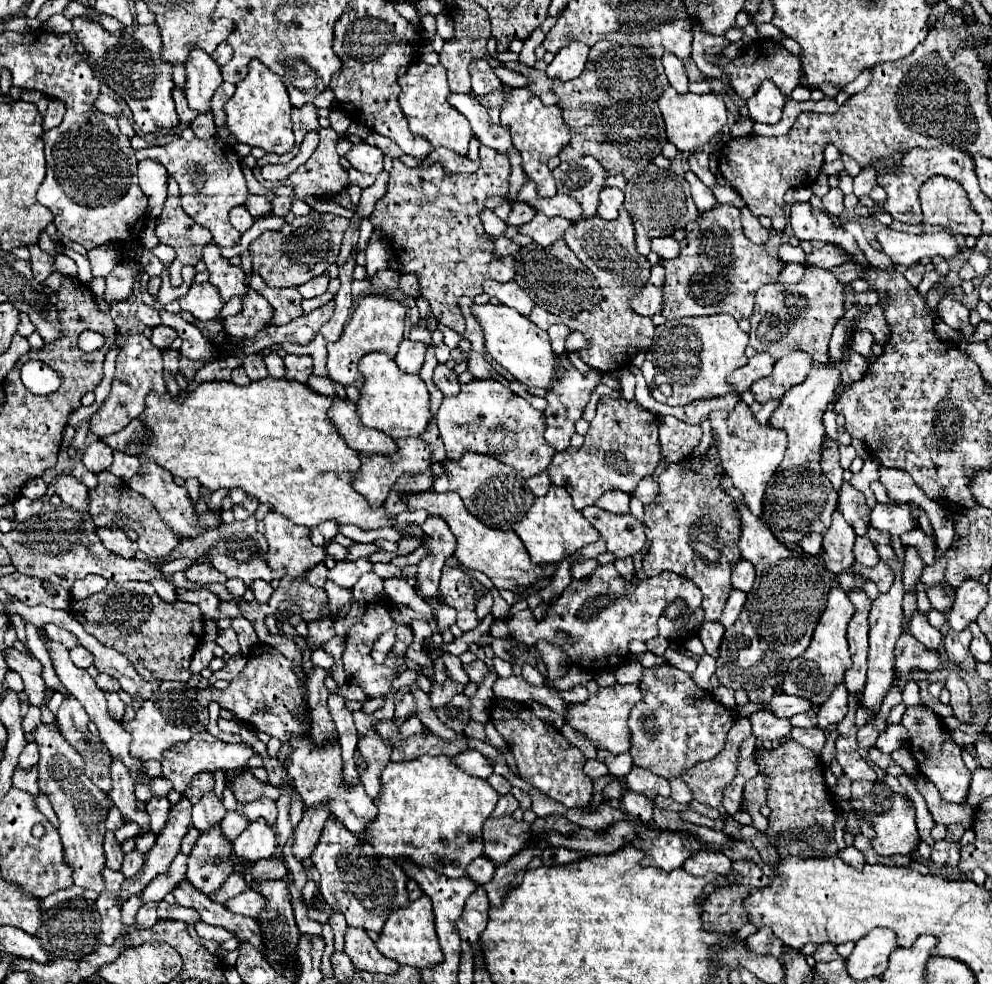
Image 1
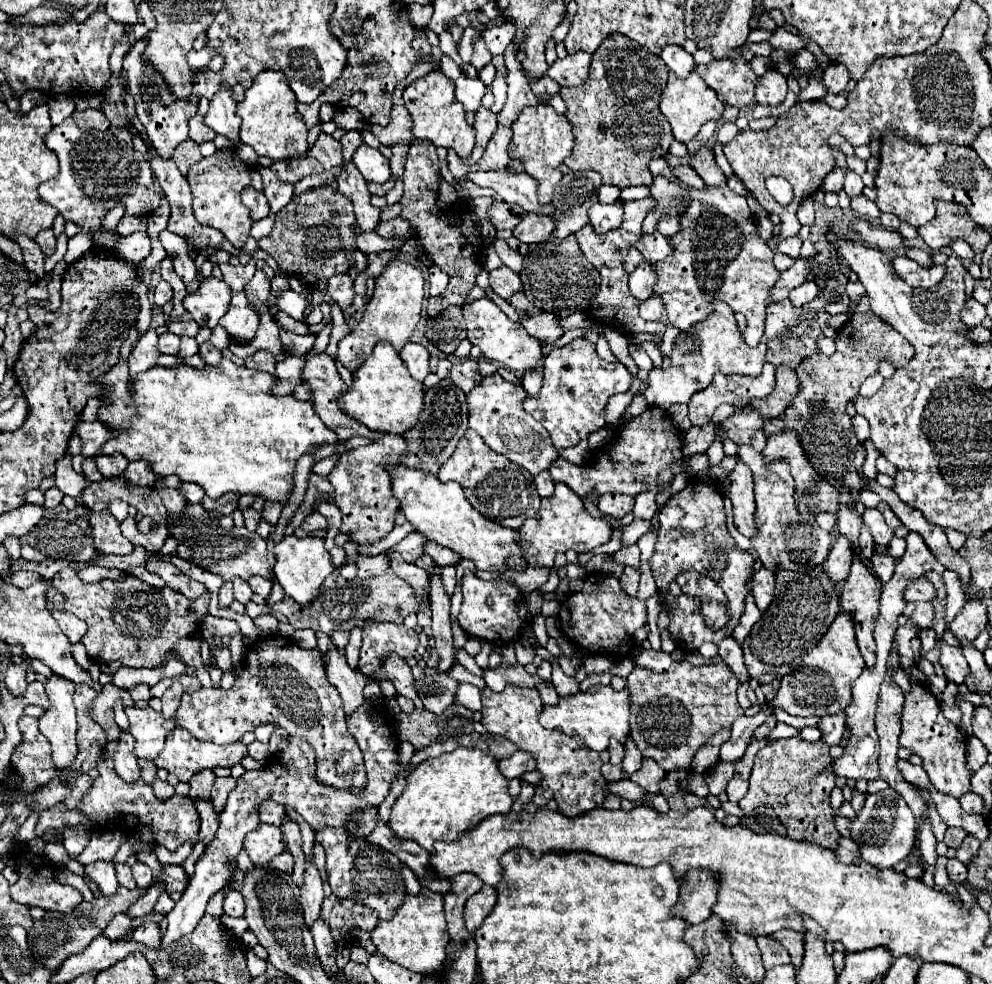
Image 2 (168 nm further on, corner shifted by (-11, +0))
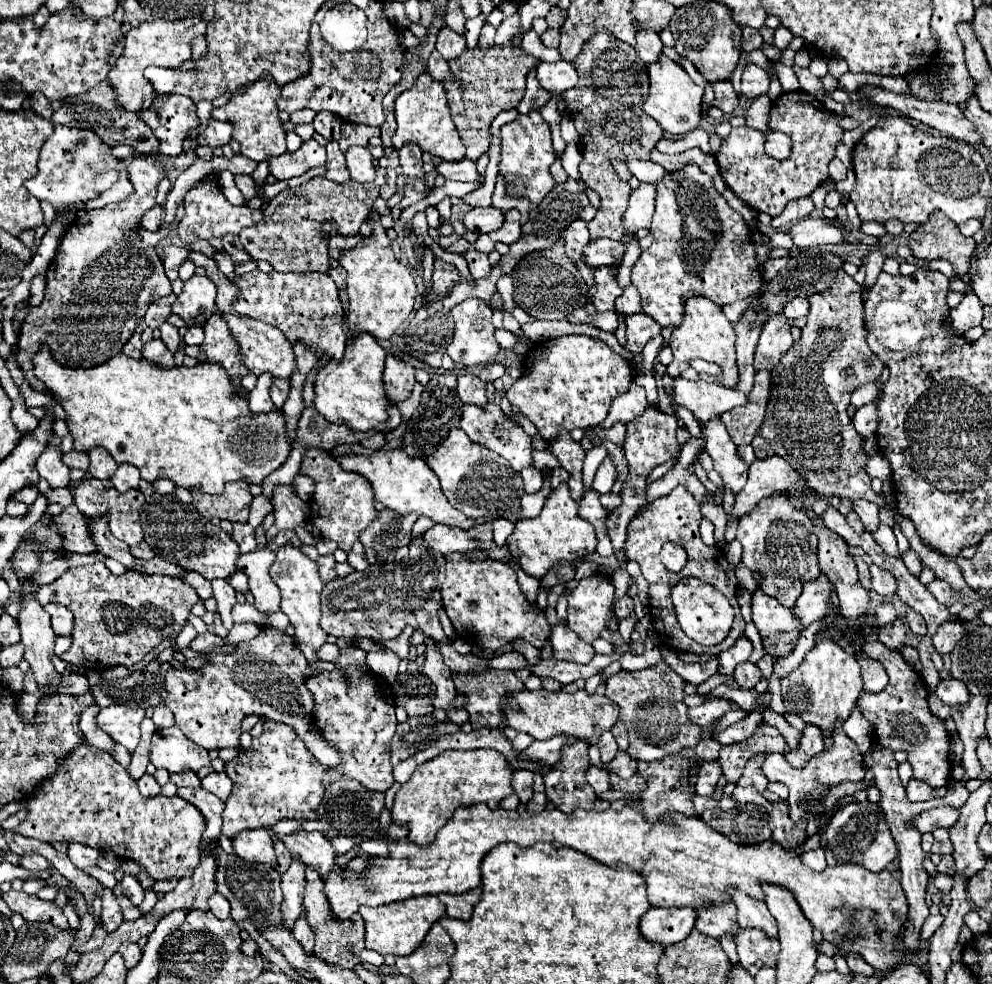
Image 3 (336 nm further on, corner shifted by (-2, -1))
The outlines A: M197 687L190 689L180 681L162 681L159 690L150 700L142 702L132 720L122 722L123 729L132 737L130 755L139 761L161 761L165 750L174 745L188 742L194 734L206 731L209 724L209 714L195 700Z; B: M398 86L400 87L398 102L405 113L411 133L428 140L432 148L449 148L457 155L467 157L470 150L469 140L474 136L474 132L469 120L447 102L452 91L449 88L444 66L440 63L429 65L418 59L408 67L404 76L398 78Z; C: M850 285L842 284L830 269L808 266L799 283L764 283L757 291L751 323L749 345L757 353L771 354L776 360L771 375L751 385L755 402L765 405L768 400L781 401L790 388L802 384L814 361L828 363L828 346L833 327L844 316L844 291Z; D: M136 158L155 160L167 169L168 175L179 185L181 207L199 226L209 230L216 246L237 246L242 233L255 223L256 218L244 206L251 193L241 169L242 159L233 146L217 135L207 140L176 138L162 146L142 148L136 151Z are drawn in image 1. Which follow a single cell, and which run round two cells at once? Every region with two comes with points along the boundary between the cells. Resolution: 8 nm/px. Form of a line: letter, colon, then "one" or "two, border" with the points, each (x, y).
A: one
B: one
C: two, border (776, 360), (793, 351), (800, 350), (804, 351), (813, 361)
D: two, border (243, 205), (236, 205), (229, 212), (231, 225), (242, 232)

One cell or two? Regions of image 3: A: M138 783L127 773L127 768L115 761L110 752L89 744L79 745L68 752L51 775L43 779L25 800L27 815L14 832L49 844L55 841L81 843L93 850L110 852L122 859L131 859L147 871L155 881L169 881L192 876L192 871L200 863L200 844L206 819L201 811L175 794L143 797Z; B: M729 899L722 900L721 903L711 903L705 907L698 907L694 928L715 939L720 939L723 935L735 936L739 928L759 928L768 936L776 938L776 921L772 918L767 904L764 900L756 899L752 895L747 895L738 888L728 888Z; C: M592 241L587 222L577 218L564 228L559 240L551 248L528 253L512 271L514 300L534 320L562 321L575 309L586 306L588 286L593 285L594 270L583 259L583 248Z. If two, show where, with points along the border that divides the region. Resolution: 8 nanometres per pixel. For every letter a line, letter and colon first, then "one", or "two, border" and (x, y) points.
A: one
B: two, border (729, 899), (735, 905), (735, 922), (740, 927)
C: two, border (560, 238), (563, 242), (564, 252), (588, 285)

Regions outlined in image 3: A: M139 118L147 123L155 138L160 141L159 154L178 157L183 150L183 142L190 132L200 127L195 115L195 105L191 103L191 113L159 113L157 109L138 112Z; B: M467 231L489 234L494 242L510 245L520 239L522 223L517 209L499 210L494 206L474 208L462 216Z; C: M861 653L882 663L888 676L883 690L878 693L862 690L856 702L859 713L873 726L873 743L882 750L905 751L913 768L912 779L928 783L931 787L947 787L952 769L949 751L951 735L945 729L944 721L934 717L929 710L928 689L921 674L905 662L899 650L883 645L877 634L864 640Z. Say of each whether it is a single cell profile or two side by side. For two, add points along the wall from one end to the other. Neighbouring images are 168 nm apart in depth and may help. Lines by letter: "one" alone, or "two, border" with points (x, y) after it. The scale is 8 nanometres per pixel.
A: one
B: two, border (504, 210), (499, 227), (488, 233)
C: one

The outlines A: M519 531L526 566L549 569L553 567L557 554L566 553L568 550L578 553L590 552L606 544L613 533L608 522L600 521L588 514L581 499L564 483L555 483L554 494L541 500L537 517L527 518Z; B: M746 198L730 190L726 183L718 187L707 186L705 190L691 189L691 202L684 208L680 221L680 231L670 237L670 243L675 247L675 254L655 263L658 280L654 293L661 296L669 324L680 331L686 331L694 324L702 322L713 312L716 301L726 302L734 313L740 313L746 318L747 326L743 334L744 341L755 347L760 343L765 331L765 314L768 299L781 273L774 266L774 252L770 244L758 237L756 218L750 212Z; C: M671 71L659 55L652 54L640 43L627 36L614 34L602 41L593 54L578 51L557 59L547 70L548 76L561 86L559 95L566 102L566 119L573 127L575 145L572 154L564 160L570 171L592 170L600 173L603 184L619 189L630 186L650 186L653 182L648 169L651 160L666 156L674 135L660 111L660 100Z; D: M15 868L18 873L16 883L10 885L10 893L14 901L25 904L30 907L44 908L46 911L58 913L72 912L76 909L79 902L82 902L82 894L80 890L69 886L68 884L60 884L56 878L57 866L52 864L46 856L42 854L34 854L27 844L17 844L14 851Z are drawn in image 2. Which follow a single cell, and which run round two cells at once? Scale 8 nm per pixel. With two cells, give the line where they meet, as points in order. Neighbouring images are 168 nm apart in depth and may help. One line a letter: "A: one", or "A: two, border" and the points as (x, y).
A: one
B: one
C: two, border (592, 54), (586, 79), (579, 85), (561, 87)
D: one

